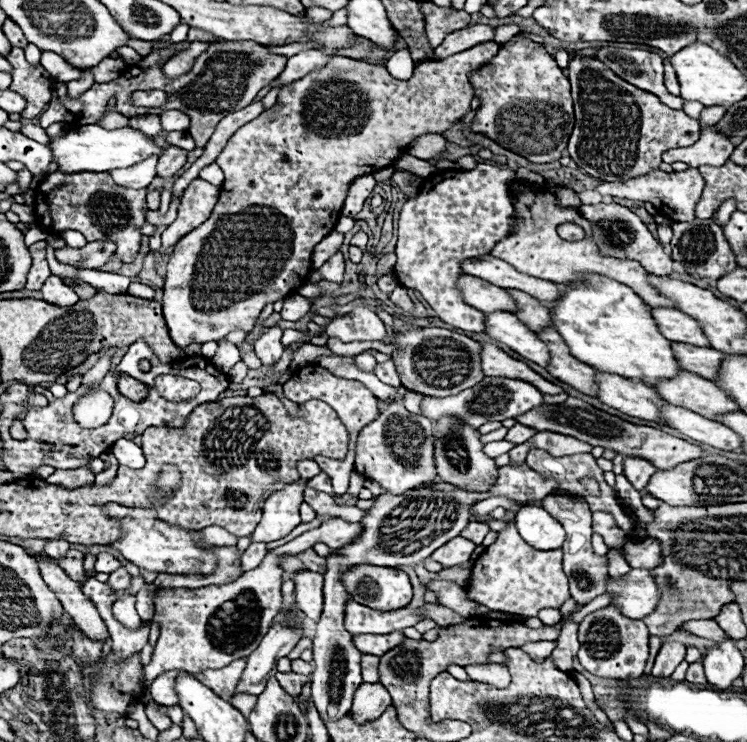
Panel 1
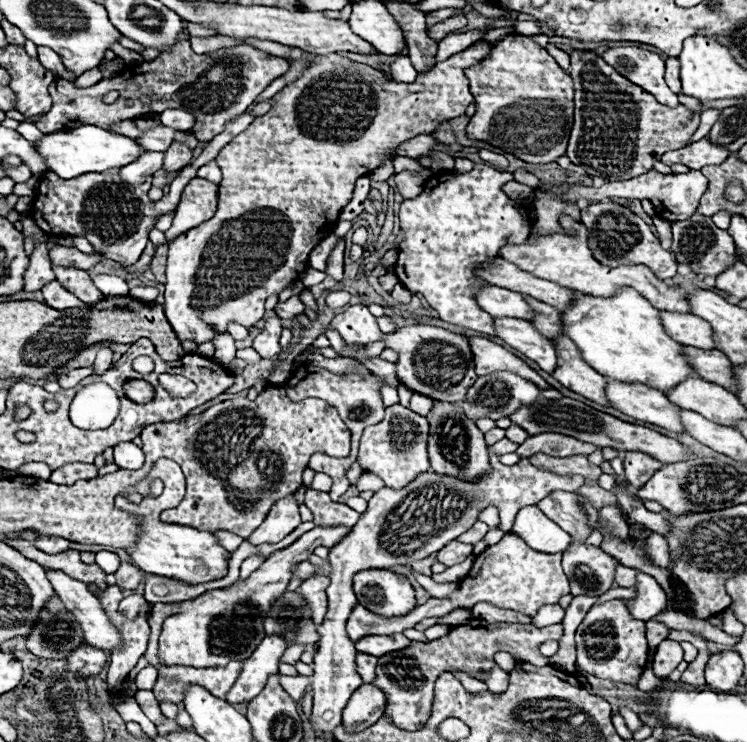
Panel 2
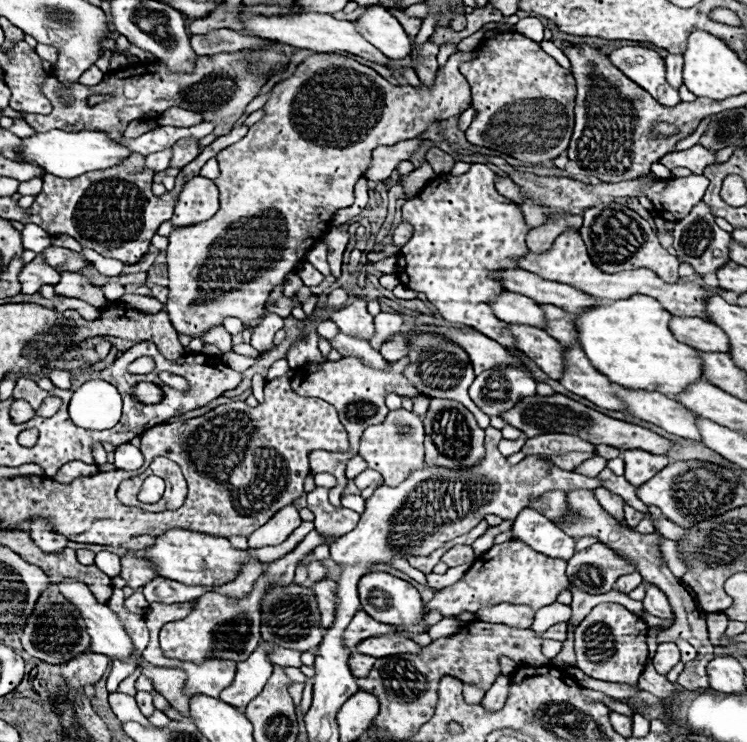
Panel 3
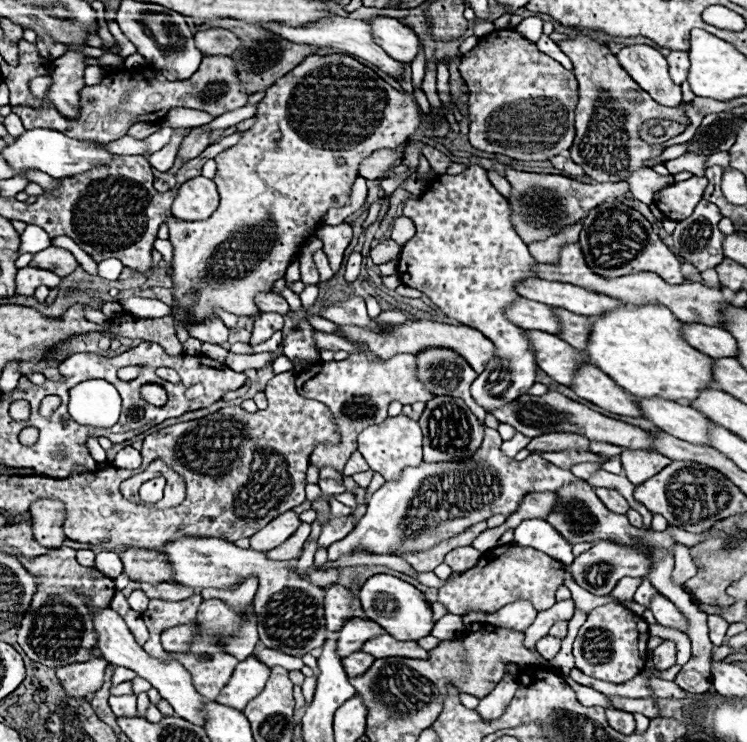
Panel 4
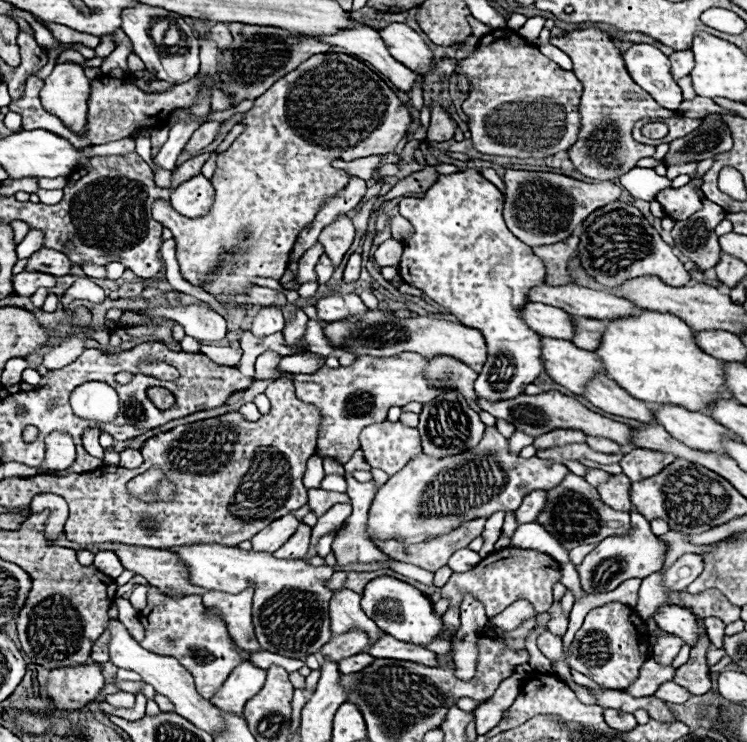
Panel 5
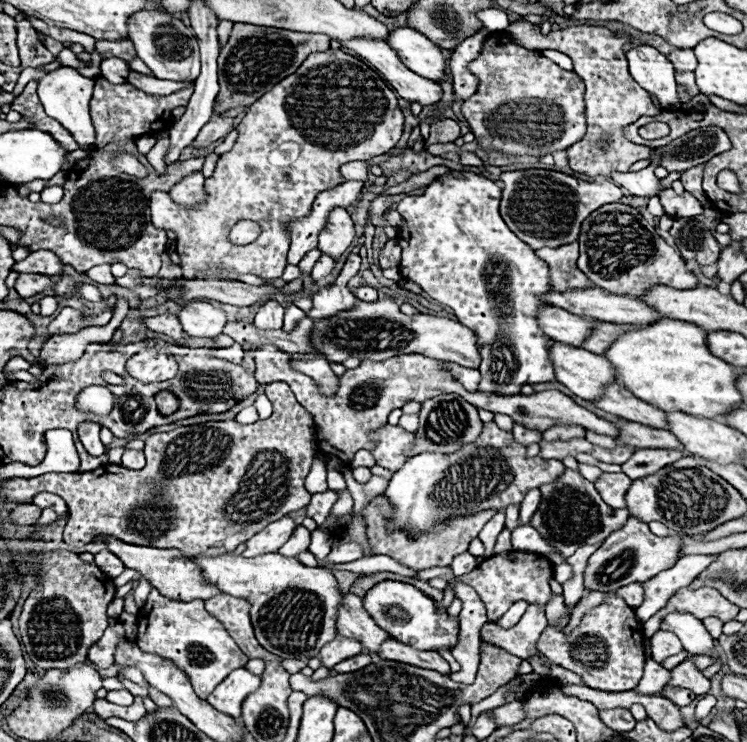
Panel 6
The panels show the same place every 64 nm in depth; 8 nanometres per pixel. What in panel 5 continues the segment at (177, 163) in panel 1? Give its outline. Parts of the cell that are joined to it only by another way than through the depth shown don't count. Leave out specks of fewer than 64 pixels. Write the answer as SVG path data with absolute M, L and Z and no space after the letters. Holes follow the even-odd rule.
M204 122L188 140L188 144L184 146L184 152L198 154L202 148L206 148L216 138L218 130L220 130L220 122Z

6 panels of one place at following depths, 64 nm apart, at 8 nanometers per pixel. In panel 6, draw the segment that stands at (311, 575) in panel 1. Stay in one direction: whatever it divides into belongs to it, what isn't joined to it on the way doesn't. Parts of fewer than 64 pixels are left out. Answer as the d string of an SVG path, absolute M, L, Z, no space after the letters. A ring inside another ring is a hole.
M352 592L342 596L336 628L340 636L362 640L362 648L368 654L376 654L376 648L382 644L382 640L390 638L390 634L378 628L378 624L362 608L362 598Z

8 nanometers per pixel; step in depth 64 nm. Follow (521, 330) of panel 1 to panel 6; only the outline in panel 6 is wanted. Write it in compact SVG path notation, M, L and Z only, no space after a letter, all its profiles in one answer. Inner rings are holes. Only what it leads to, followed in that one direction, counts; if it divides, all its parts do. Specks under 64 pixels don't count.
M554 342L548 352L556 380L584 400L596 400L602 388L616 378L614 368L600 354L562 342Z

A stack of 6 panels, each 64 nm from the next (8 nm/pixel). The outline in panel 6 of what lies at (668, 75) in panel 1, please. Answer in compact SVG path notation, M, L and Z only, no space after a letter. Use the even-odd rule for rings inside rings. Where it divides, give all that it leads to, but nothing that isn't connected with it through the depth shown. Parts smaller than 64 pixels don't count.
M674 50L672 54L668 54L668 58L674 64L676 72L694 72L694 68L698 64L692 50Z

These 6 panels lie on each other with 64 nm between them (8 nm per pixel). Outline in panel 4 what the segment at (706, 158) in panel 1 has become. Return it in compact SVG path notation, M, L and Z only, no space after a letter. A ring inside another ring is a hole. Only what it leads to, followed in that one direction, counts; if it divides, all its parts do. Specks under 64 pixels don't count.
M686 152L678 158L672 158L672 160L666 160L664 166L670 170L670 174L676 174L676 172L692 172L694 176L704 176L704 162L706 162L708 156L702 156L702 154L696 154L696 152Z

